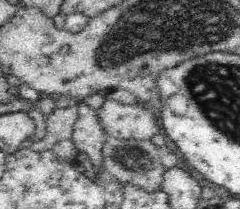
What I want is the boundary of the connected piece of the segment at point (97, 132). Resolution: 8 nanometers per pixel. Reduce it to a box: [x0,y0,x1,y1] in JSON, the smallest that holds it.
[70,104,108,170]

